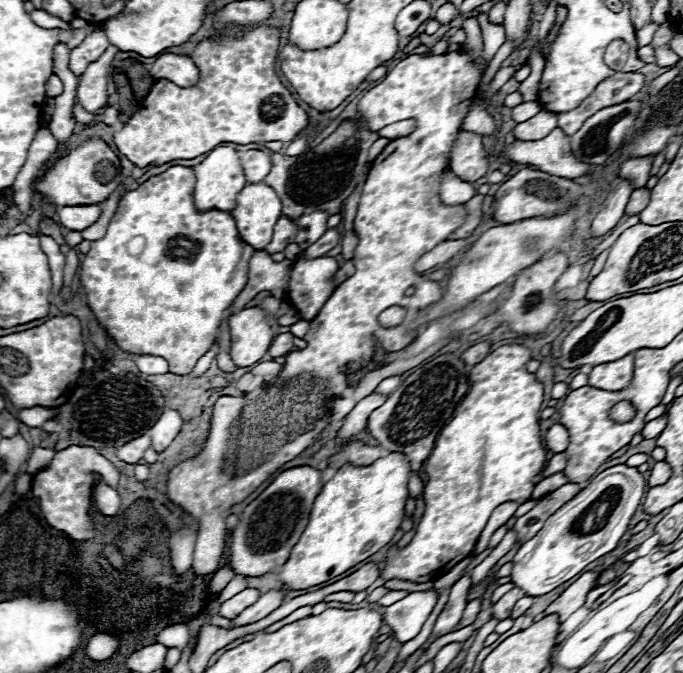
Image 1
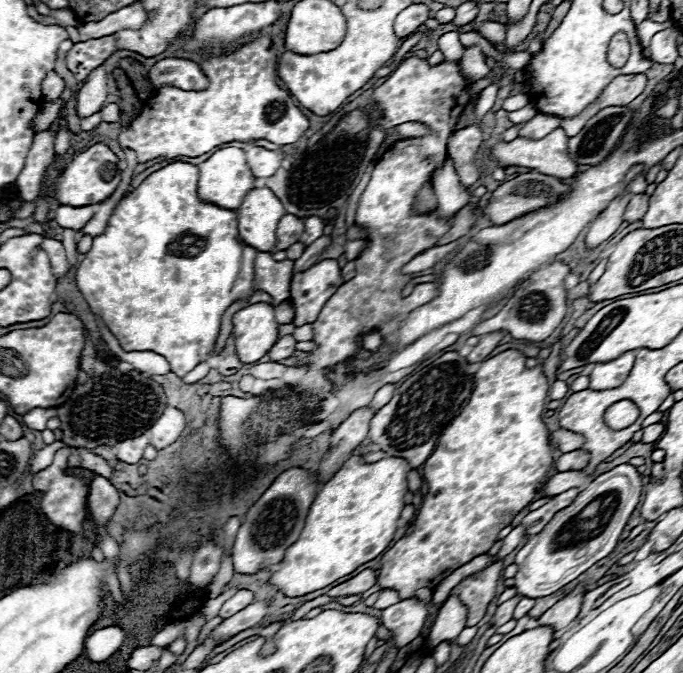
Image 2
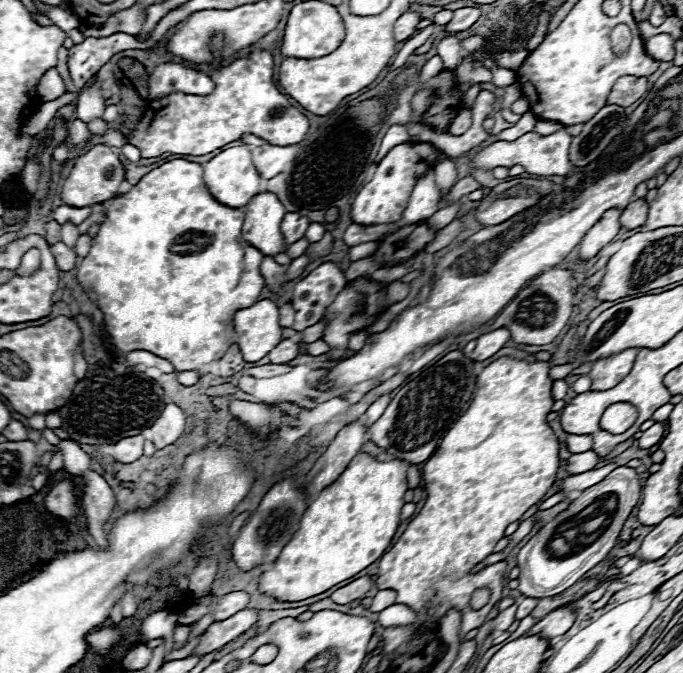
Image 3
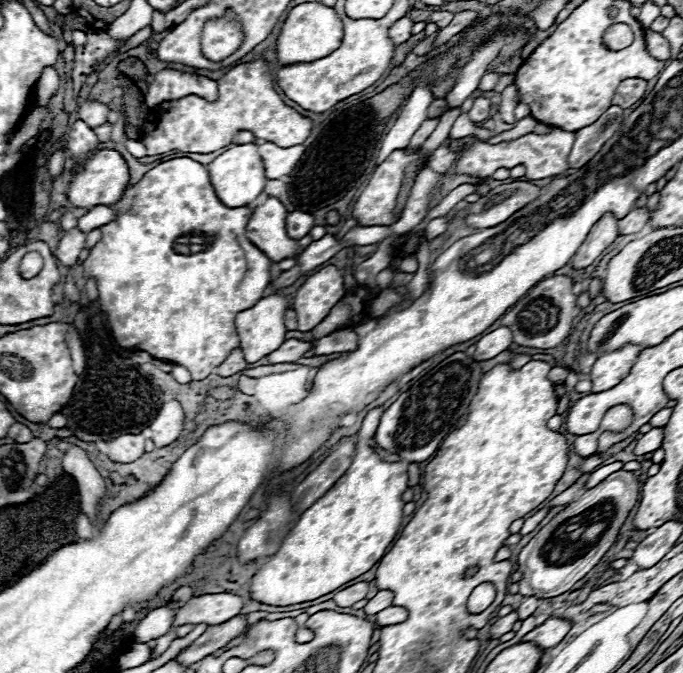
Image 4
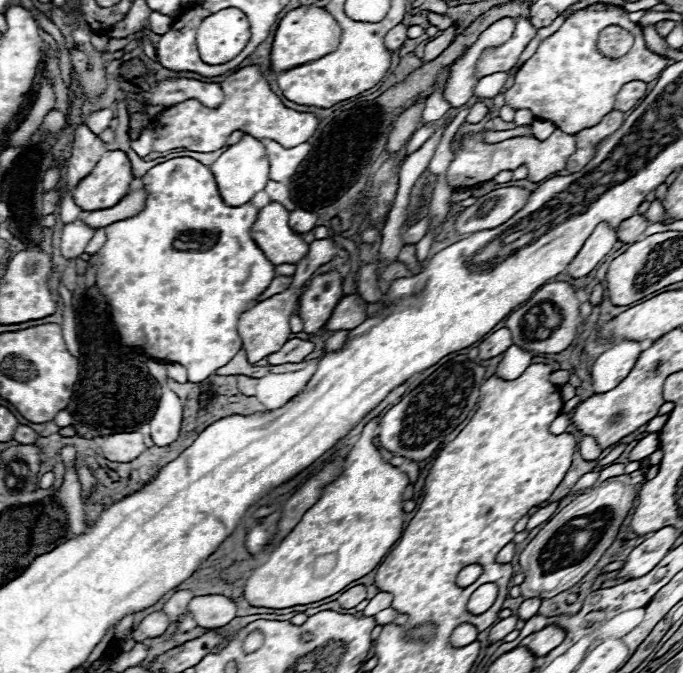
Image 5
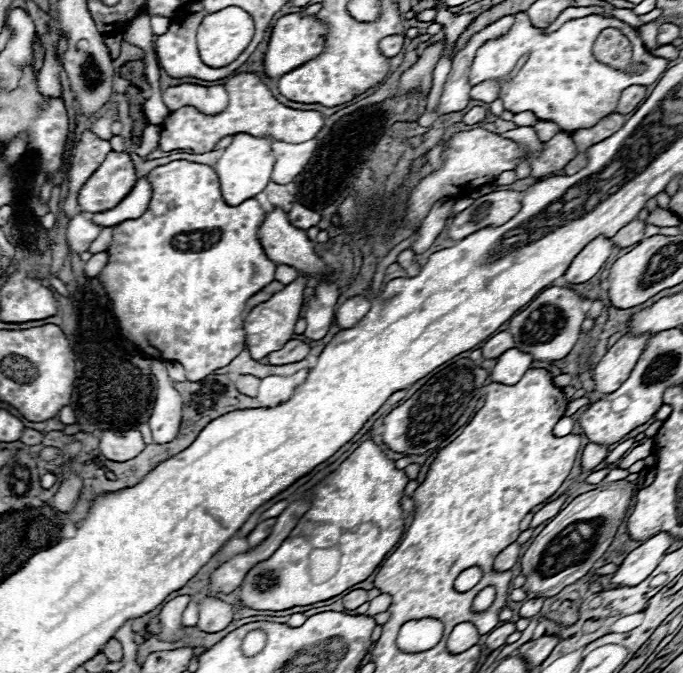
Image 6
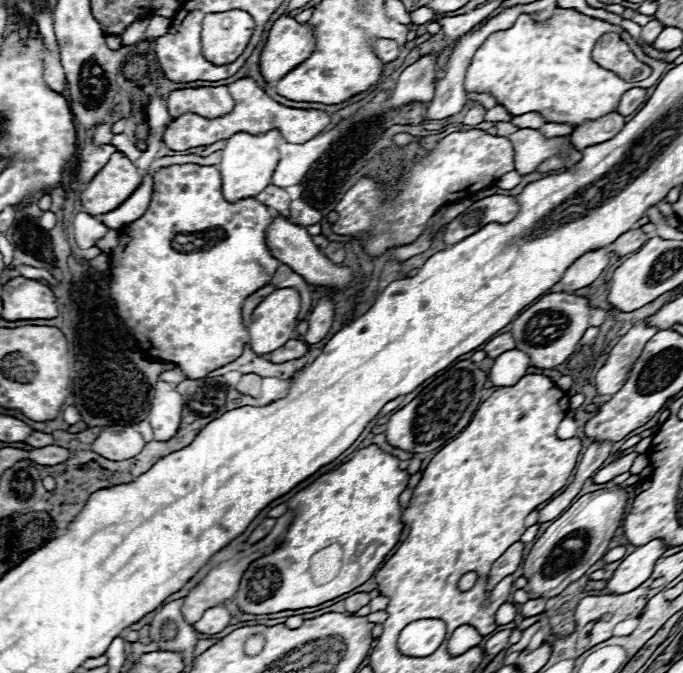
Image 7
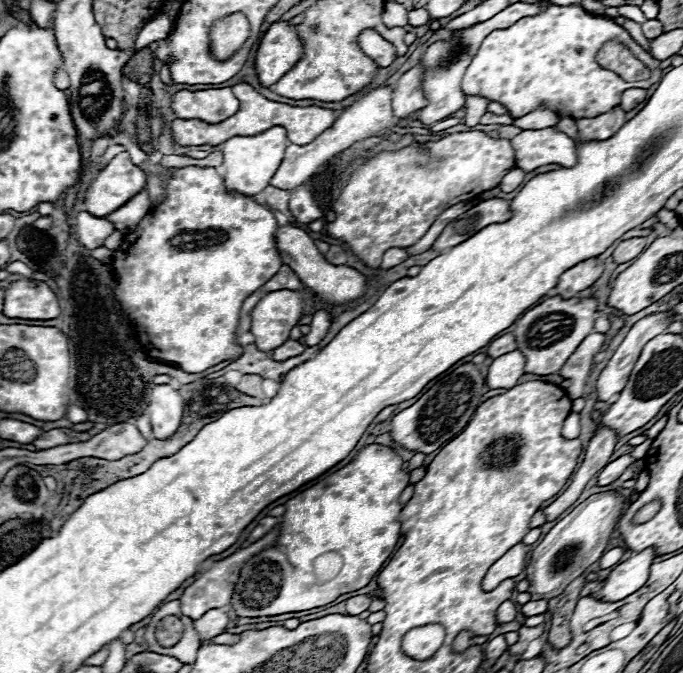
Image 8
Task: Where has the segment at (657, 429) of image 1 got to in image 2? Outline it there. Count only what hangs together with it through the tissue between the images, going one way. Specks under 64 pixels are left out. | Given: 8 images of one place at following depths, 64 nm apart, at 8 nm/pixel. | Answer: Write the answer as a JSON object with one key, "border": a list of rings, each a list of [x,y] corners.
{"border":[[[650,424],[648,428],[644,428],[644,436],[642,436],[642,442],[644,444],[652,444],[656,442],[664,432],[664,424]]]}

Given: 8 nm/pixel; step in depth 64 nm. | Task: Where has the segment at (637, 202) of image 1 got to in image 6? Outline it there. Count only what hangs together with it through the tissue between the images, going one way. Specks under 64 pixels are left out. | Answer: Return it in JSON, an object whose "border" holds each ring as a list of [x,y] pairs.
{"border":[[[634,220],[632,224],[624,226],[624,228],[612,238],[614,246],[618,246],[618,248],[632,248],[632,246],[640,244],[640,242],[644,240],[644,226],[646,226],[646,224],[640,222],[640,220]]]}

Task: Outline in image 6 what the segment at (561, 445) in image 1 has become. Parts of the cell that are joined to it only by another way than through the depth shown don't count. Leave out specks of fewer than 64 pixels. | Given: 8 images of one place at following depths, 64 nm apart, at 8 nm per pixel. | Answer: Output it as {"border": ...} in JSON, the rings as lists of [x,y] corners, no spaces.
{"border":[[[588,444],[584,448],[582,454],[582,470],[584,472],[594,472],[594,468],[608,456],[608,446],[600,446],[600,444]]]}

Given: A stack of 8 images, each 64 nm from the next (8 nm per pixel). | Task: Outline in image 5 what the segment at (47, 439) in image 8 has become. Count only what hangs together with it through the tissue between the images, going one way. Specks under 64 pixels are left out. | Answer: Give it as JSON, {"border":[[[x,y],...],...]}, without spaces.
{"border":[[[18,426],[14,432],[14,440],[18,440],[20,444],[34,444],[38,440],[38,434],[28,426]]]}

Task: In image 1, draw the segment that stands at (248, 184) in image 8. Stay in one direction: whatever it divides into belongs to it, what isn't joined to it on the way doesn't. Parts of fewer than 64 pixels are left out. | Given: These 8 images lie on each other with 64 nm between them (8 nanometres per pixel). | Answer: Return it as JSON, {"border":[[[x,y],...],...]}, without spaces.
{"border":[[[218,146],[208,154],[208,158],[204,162],[194,166],[194,172],[196,172],[194,204],[196,204],[198,210],[216,208],[216,210],[230,212],[230,210],[236,208],[236,198],[238,198],[240,190],[248,184],[246,176],[244,176],[244,170],[242,170],[242,164],[240,164],[238,150],[228,148],[228,146]]]}

